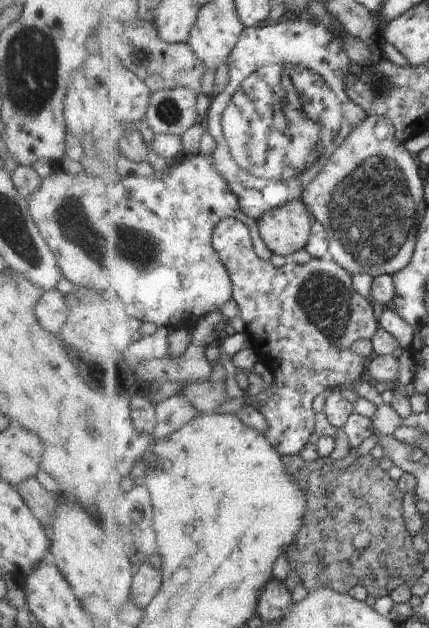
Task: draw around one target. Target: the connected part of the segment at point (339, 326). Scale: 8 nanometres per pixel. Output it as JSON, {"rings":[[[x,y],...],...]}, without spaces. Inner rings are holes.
{"rings":[[[234,217],[224,219],[215,227],[214,244],[231,272],[235,285],[234,299],[240,307],[241,317],[248,323],[248,334],[260,351],[262,360],[270,365],[276,377],[276,393],[265,403],[256,403],[270,423],[266,437],[282,456],[300,454],[317,432],[314,399],[324,391],[340,388],[355,390],[356,383],[368,378],[371,358],[354,353],[352,345],[360,340],[372,341],[382,327],[381,319],[376,320],[374,305],[355,287],[353,274],[330,255],[327,258],[312,258],[303,265],[288,260],[285,266],[276,267],[258,255],[252,229]]]}

